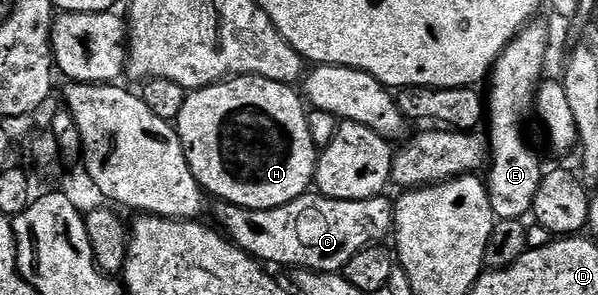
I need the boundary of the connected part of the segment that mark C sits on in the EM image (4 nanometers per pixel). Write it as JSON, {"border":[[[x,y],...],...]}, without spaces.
{"border":[[[307,191],[302,197],[292,199],[292,203],[271,209],[249,209],[219,200],[213,204],[217,228],[255,261],[267,266],[291,265],[294,271],[311,269],[321,273],[342,273],[360,251],[385,242],[385,237],[387,240],[391,236],[395,202],[388,198],[383,195],[345,201]]]}

